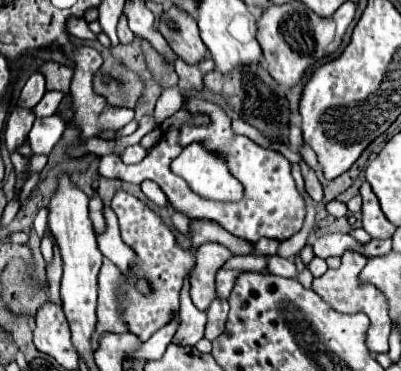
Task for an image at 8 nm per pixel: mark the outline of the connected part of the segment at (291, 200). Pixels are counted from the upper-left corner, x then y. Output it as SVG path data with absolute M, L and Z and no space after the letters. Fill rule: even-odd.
M190 98L188 106L190 112L206 112L212 118L210 126L184 126L180 130L170 130L164 132L160 142L148 150L146 158L136 165L126 165L121 158L115 154L109 154L101 157L99 172L102 176L111 179L121 179L132 184L140 184L142 180L154 180L158 186L168 196L170 206L174 206L178 212L190 216L190 218L208 218L216 220L222 224L228 232L234 236L240 236L250 242L258 242L262 236L266 238L276 238L276 240L286 240L292 234L296 234L302 228L304 222L304 198L298 194L294 178L292 178L292 164L278 152L262 148L260 144L252 142L246 136L236 136L230 130L230 118L224 114L224 110L212 102L200 100L200 98ZM190 142L204 142L208 148L220 152L226 156L230 170L234 176L244 184L244 198L234 204L222 204L222 202L210 202L202 200L200 196L192 194L192 190L186 186L182 178L176 178L170 170L170 162L182 152L182 148Z

